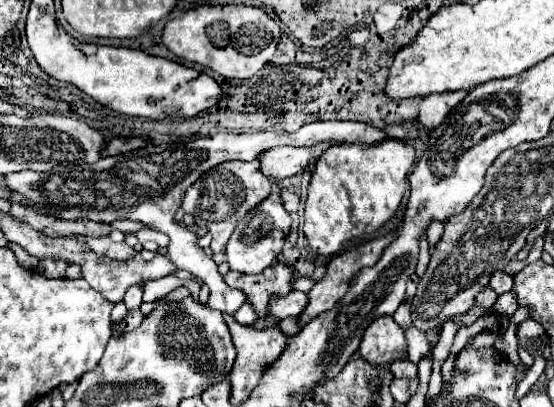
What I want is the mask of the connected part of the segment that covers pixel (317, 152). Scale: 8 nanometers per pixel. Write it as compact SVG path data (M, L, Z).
M317 143L311 147L273 147L261 155L261 169L263 173L279 183L281 179L293 177L301 173L309 163L317 161L325 149L333 147L337 143Z

